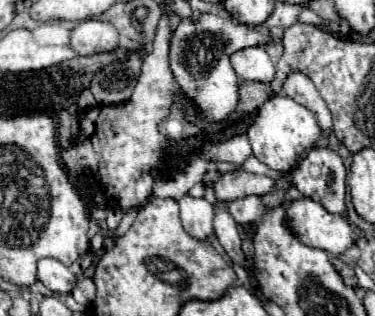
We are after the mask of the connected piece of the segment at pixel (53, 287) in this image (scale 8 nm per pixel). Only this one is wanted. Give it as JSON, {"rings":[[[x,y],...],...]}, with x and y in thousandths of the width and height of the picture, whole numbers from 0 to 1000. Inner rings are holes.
{"rings":[[[149,820],[101,826],[101,889],[112,889],[133,921],[160,934],[181,934],[203,902],[197,864],[176,839],[160,839],[160,826]]]}

